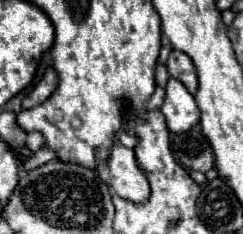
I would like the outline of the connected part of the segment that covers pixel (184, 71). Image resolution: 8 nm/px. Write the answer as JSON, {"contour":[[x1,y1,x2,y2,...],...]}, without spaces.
{"contour":[[172,50,166,66,168,66,168,72,170,72,172,78,180,80,188,88,190,94,196,94,198,76,196,76,196,68,194,68,194,64,192,64,188,54,184,54,180,50]]}

